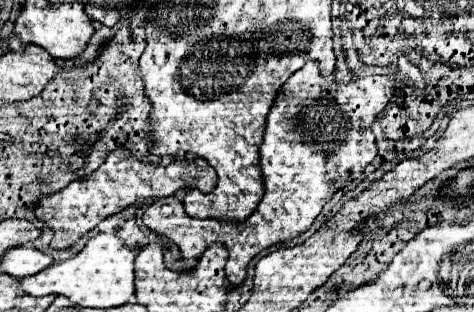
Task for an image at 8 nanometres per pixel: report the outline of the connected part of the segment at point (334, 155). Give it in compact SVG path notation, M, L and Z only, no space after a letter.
M307 62L301 70L297 70L279 90L275 104L267 116L267 130L265 130L265 140L261 144L261 170L265 176L265 196L253 216L241 224L229 224L229 222L217 222L217 220L197 220L189 218L185 214L183 204L177 198L161 198L153 202L145 212L143 212L143 224L153 230L155 234L167 238L173 242L181 258L179 262L171 252L165 252L165 266L169 270L193 270L197 266L197 260L201 254L215 242L223 244L229 252L227 260L227 280L233 286L241 286L247 276L247 266L249 262L265 248L289 242L297 238L301 232L309 230L313 220L319 216L321 208L325 206L327 200L333 198L333 194L341 188L345 188L349 182L359 178L365 170L367 164L377 156L377 146L375 146L375 136L371 130L373 120L377 118L377 112L381 112L387 106L385 90L377 90L377 84L371 82L359 82L357 78L351 80L345 86L339 86L331 76L325 78L319 74L317 62Z

